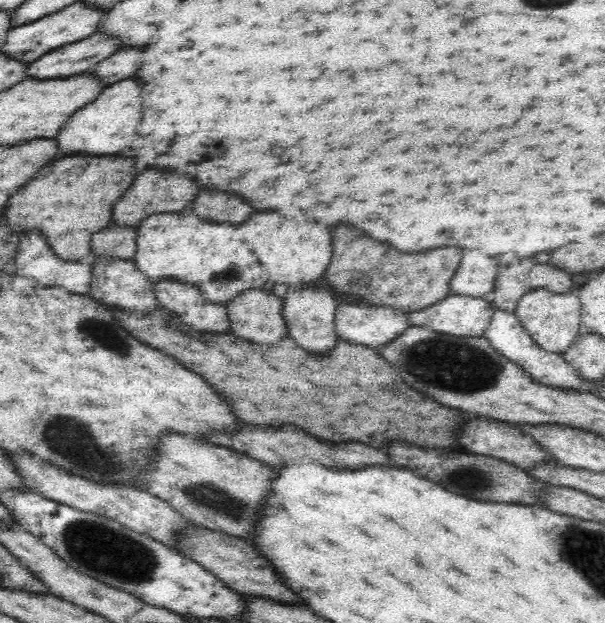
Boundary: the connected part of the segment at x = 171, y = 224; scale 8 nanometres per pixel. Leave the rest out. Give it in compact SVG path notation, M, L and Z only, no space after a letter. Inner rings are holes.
M280 210L274 212L258 212L250 220L246 220L242 226L232 226L232 224L210 224L206 220L198 220L195 214L184 212L160 212L151 214L140 221L136 228L138 238L136 239L137 251L133 261L137 269L149 278L149 281L158 282L160 278L171 278L189 282L195 286L208 301L218 305L225 305L232 298L238 297L240 292L248 288L262 287L268 282L269 277L264 275L264 270L254 256L254 252L248 248L248 240L252 238L252 230L266 230L266 220L268 214L280 214Z

